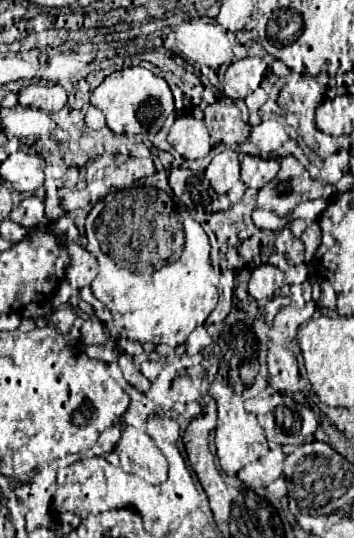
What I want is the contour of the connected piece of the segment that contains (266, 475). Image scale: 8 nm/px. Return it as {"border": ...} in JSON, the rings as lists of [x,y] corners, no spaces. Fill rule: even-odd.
{"border":[[[275,447],[257,461],[243,467],[237,473],[237,479],[251,487],[267,487],[271,481],[281,477],[283,467],[285,467],[285,453],[281,447]]]}

